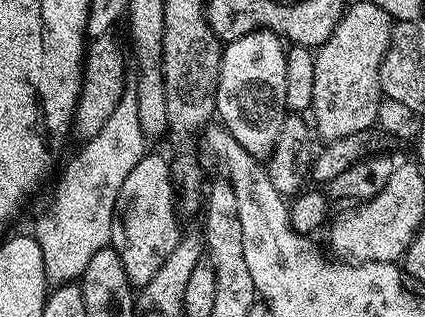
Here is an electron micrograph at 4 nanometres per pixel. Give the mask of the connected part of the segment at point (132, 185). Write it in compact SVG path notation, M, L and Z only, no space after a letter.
M150 152L139 163L135 163L131 175L119 187L119 195L115 199L115 211L111 223L111 247L123 259L123 269L127 271L127 279L134 287L142 287L154 278L156 271L167 260L167 255L174 251L183 236L183 228L177 222L179 214L179 197L175 192L175 182L171 172L170 162L164 161L159 154Z

